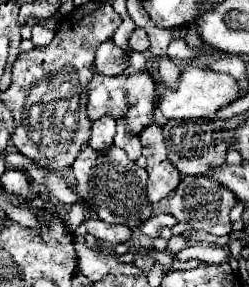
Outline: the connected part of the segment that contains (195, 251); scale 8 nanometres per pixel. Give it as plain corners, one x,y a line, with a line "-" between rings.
188,246
178,253
171,253
171,257
177,257
181,261
198,258
205,263
221,263
225,258
225,251
220,247

